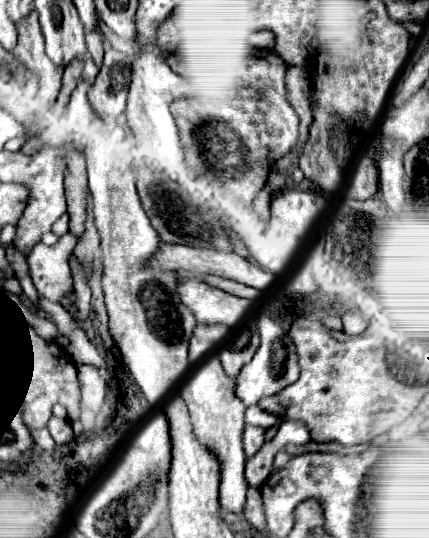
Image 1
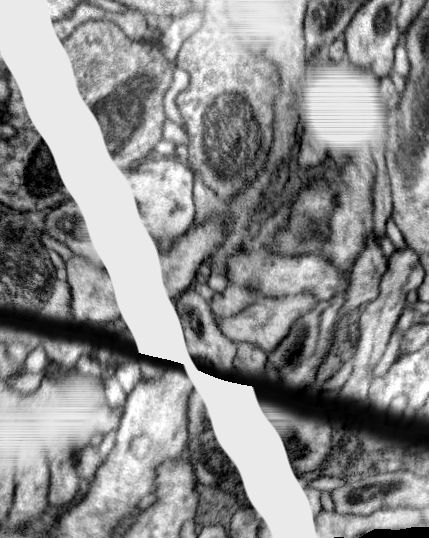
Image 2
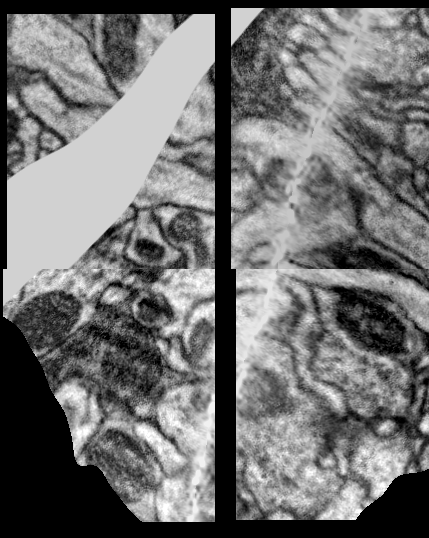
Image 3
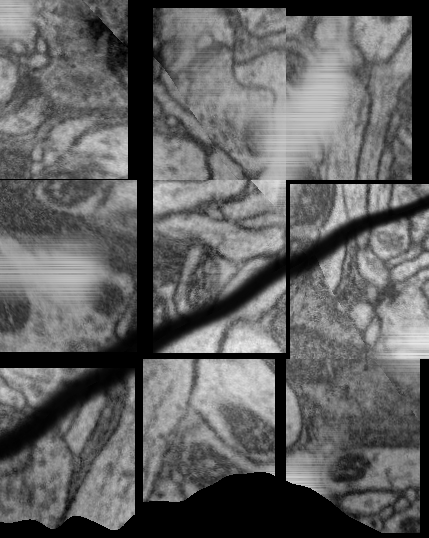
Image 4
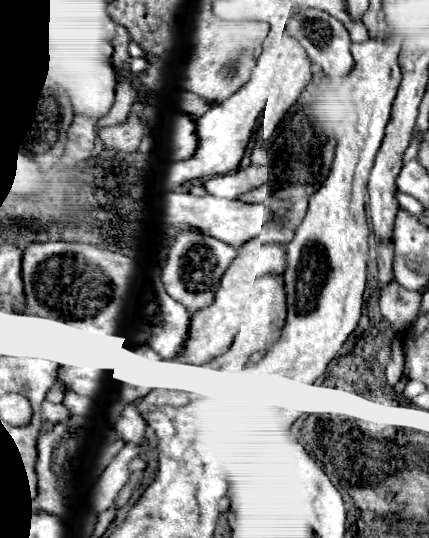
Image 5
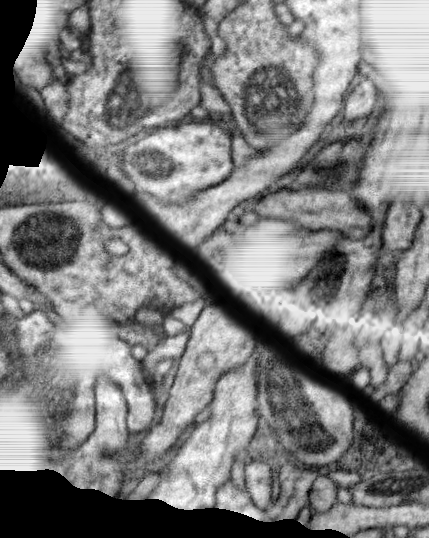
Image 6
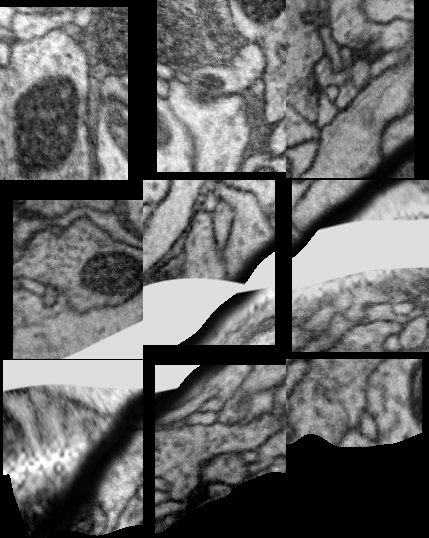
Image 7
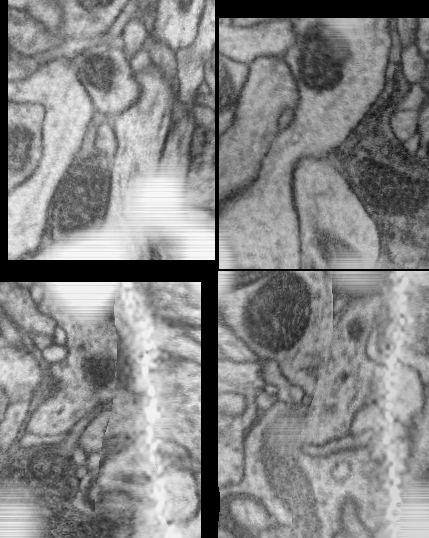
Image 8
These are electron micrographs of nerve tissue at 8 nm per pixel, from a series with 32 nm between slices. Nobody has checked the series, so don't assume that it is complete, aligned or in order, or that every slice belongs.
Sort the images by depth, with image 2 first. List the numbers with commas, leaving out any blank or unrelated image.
2, 6, 7, 3, 1, 8, 4, 5

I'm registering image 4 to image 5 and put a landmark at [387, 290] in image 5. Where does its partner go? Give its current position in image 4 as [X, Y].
[364, 260]

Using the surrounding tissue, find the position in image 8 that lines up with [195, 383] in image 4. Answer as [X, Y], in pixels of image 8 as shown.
[302, 223]

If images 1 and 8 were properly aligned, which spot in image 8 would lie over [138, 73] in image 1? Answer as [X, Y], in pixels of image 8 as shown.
[72, 73]

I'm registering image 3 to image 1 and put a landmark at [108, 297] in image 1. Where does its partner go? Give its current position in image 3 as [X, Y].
[353, 150]

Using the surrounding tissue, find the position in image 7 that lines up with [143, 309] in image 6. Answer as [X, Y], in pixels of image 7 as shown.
[312, 70]

